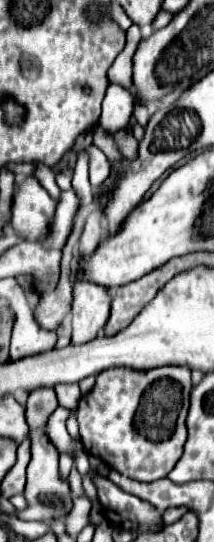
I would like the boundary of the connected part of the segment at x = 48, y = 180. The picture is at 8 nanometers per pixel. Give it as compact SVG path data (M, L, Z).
M37 164L35 176L39 178L41 186L49 192L49 196L51 196L53 200L59 200L61 190L59 190L59 186L55 184L55 174L53 174L53 170L51 170L51 168L47 168L47 166L43 166L43 164Z

